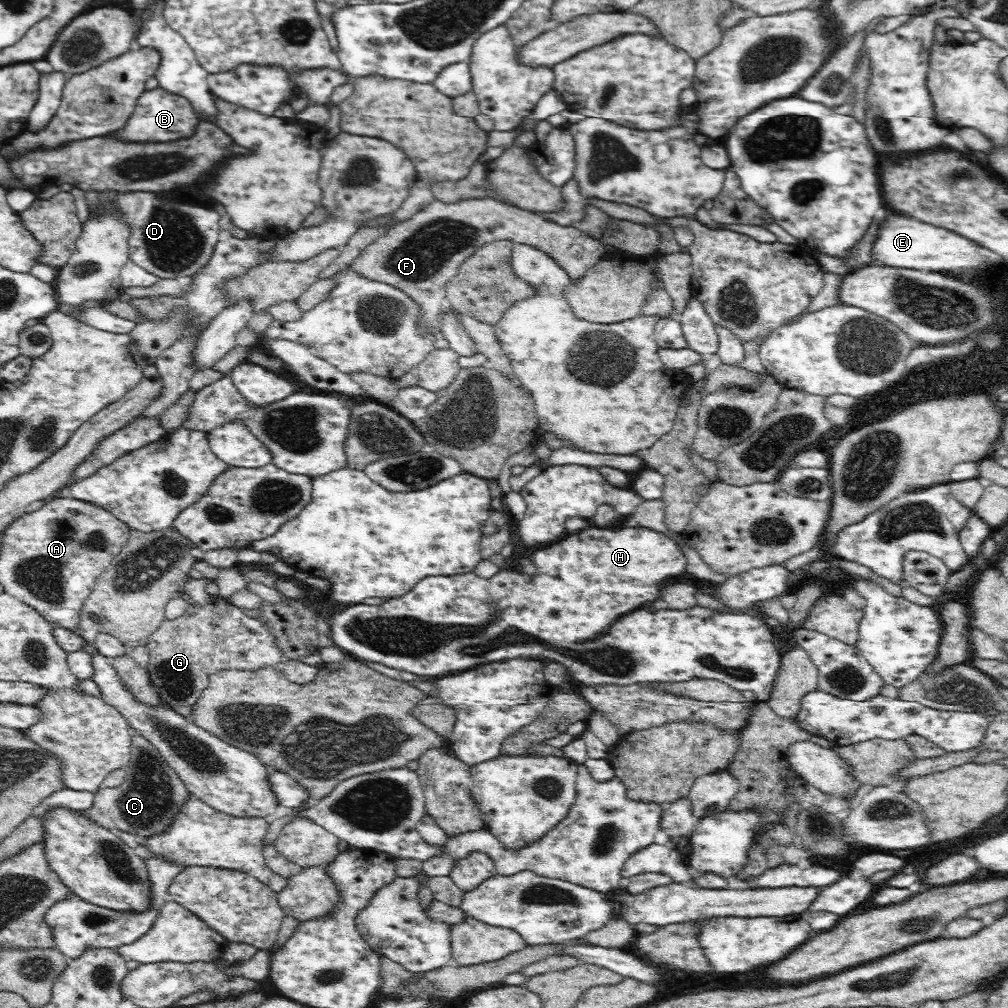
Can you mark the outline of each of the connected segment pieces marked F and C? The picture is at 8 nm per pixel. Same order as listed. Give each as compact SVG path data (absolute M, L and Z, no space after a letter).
M488 197L451 204L434 200L432 205L414 214L411 220L396 224L385 236L366 246L345 269L352 269L360 277L390 284L406 292L422 307L420 330L433 335L440 330L437 317L446 304L446 288L450 280L457 276L467 258L489 243L504 240L546 252L557 260L558 265L574 281L573 285L602 260L606 248L604 243L584 235L573 226L545 220L504 200Z
M132 730L131 760L123 769L124 782L116 788L98 788L94 792L95 798L91 807L80 812L82 817L102 828L130 832L140 838L158 836L171 828L174 818L192 794L187 791L186 783L182 782L159 754L158 748L151 744L150 739L138 734L138 731Z

